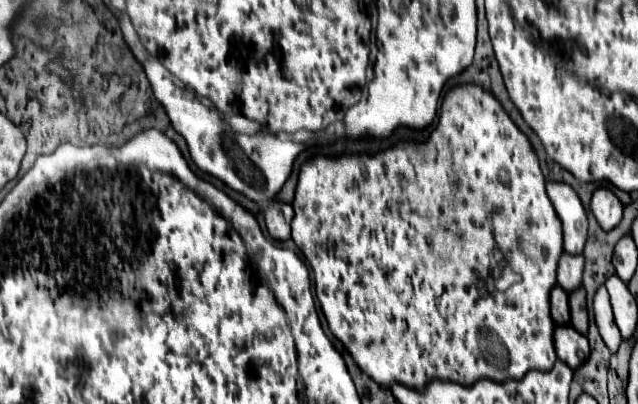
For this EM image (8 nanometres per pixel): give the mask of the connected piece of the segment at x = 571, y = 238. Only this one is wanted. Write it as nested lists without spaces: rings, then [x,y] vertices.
[[[547,183],[547,195],[563,225],[563,251],[583,253],[587,239],[587,217],[577,193],[565,183]]]

